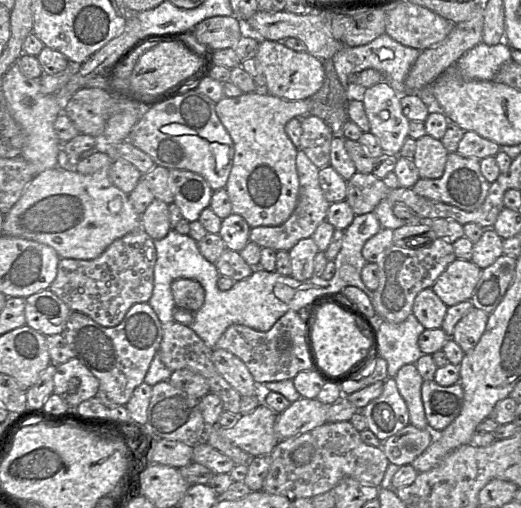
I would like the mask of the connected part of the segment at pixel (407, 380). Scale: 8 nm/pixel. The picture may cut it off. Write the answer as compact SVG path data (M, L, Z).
M415 364L403 365L394 377L398 391L406 402L410 424L419 428L428 428L421 396L423 378Z

